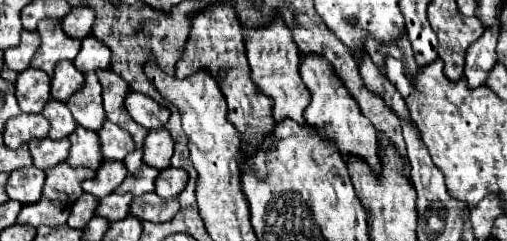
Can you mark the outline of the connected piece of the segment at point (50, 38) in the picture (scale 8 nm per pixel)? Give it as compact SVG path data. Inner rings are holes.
M40 21L38 33L42 37L42 45L32 57L32 67L46 71L50 77L54 73L54 67L62 59L74 59L80 51L80 41L68 37L62 31L60 21Z

